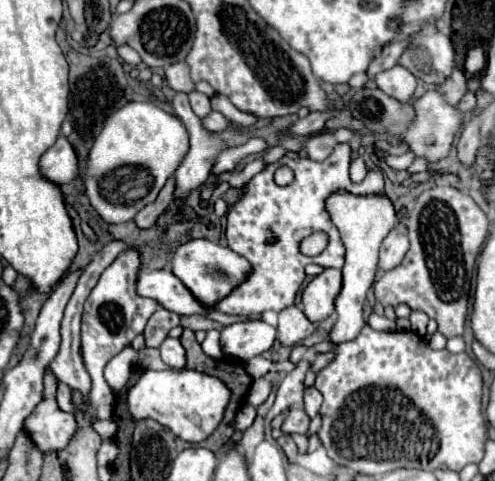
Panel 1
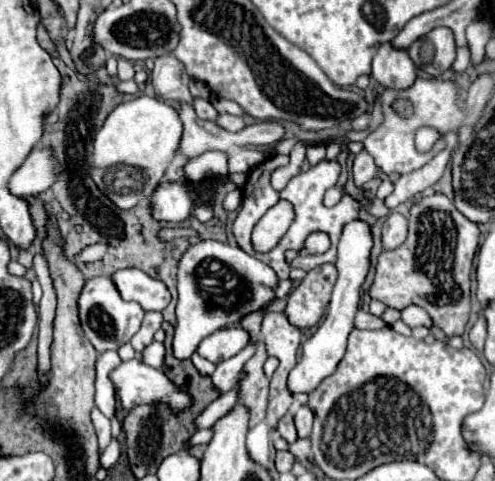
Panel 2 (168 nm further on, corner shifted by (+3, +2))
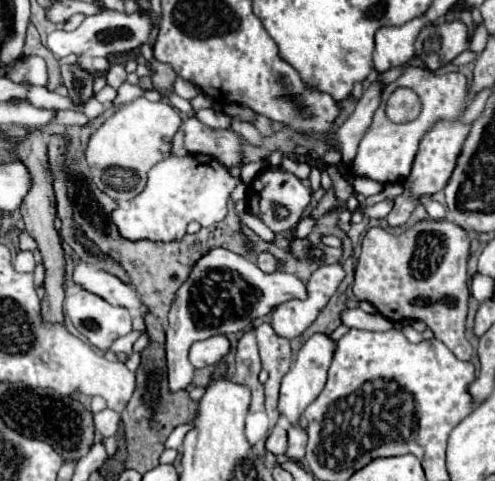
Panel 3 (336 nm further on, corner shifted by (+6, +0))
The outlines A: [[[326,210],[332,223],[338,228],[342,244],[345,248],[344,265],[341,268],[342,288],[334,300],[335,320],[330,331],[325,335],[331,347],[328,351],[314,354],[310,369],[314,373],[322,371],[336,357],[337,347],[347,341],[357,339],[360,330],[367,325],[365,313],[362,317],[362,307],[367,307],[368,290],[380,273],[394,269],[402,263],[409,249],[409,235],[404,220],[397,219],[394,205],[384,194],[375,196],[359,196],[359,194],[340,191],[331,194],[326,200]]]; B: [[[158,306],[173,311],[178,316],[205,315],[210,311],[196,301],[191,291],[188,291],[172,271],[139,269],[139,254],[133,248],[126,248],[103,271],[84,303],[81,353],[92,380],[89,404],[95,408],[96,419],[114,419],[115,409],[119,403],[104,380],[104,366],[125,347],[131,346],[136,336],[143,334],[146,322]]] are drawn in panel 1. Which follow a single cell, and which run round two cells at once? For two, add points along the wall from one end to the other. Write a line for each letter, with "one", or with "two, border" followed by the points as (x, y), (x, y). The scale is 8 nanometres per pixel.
A: two, border (399, 220), (384, 237), (378, 249), (377, 267), (379, 270)
B: two, border (139, 269), (135, 278), (135, 290), (141, 296), (151, 298), (158, 305)

